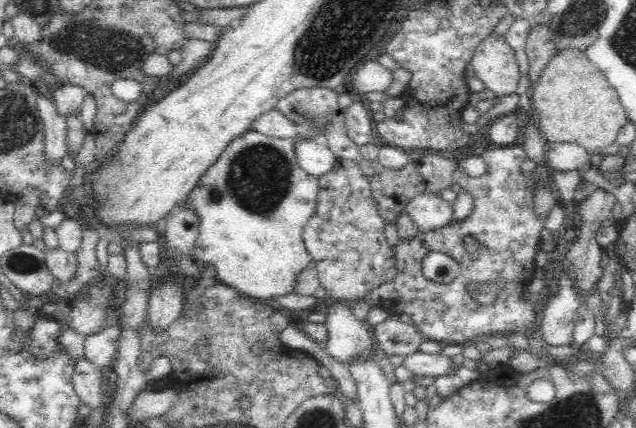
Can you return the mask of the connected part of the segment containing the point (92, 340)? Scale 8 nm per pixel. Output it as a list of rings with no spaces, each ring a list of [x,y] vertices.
[[[119,326],[107,327],[101,332],[89,334],[84,339],[84,356],[97,366],[107,366],[117,356],[117,343],[121,329]]]

